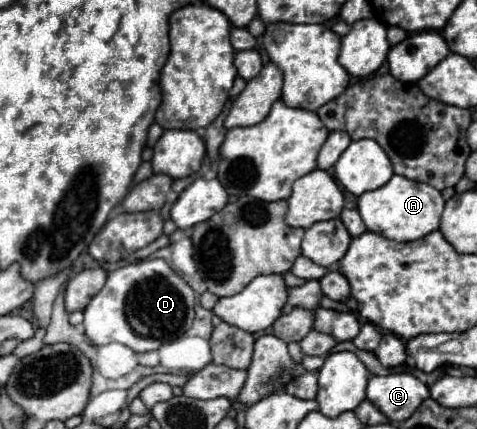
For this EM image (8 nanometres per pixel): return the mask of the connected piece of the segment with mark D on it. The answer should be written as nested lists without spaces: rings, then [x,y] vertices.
[[[144,259],[138,263],[130,263],[126,267],[118,267],[116,271],[108,273],[102,291],[84,309],[84,331],[94,345],[108,345],[112,341],[118,341],[136,353],[156,351],[162,345],[182,337],[192,327],[194,299],[196,295],[192,287],[178,273],[174,273],[164,259]]]

